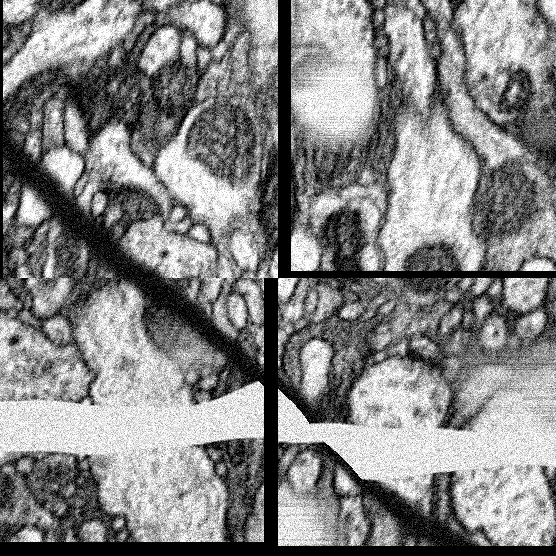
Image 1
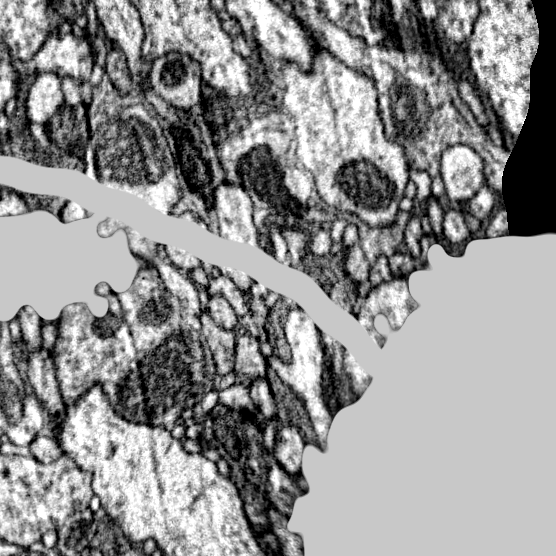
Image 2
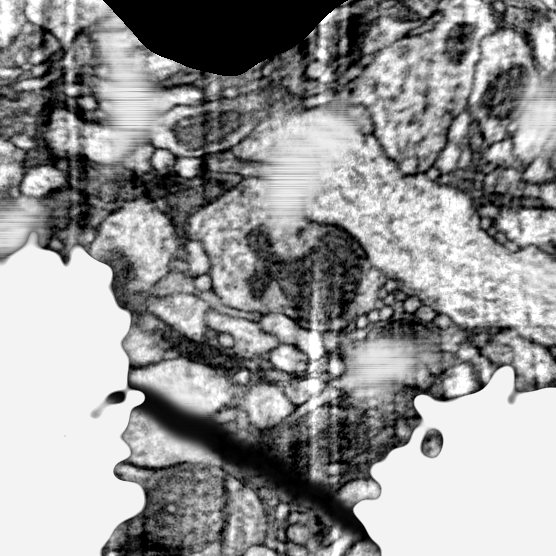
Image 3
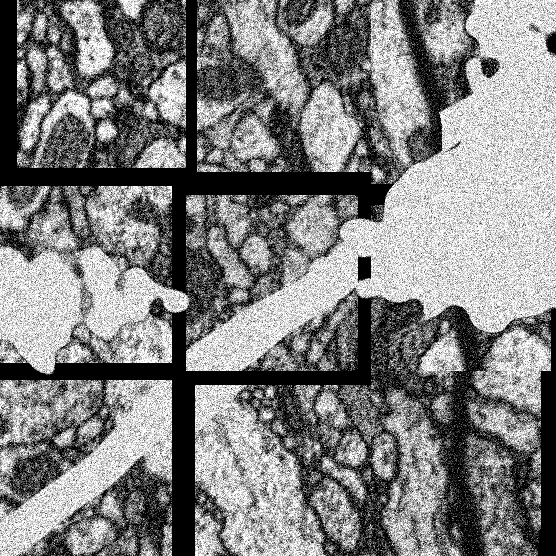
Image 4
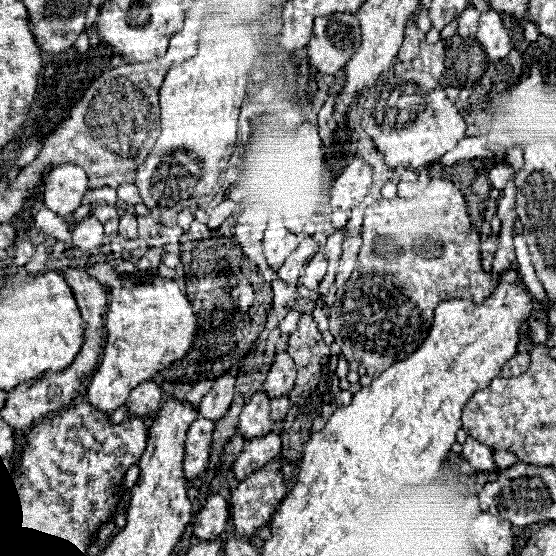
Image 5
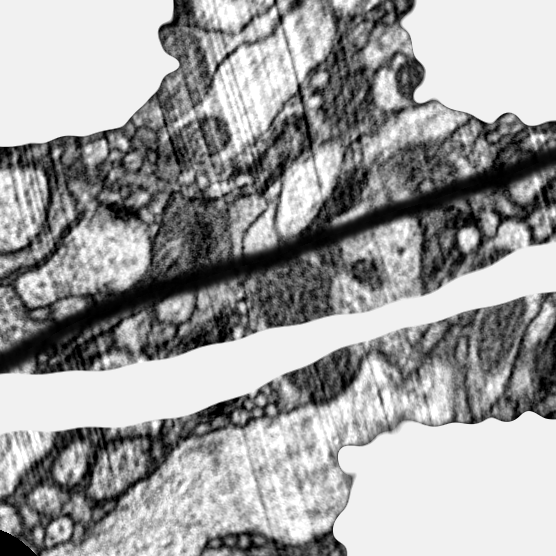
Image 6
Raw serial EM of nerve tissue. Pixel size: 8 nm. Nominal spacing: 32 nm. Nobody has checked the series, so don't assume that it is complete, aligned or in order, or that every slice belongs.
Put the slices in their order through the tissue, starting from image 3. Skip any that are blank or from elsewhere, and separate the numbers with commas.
3, 4, 6, 5, 1, 2

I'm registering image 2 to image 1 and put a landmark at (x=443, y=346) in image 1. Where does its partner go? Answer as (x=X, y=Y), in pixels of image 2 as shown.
(x=417, y=255)

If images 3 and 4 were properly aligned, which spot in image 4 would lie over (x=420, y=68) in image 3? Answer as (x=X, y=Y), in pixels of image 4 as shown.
(x=16, y=394)

